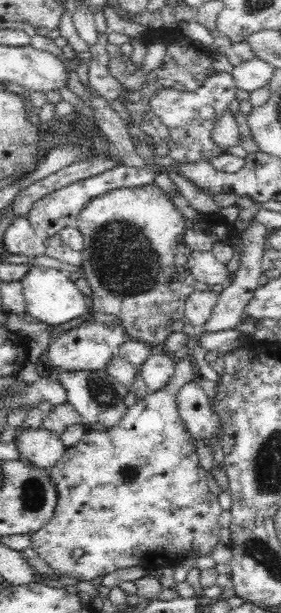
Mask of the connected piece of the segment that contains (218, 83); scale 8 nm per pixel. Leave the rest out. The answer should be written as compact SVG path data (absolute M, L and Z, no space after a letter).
M216 71L194 92L176 92L172 88L160 88L158 94L150 98L151 113L156 114L169 129L168 155L178 163L208 161L218 171L234 173L244 168L244 157L236 157L224 152L212 137L217 121L231 106L235 99L236 83L234 77L223 71Z

